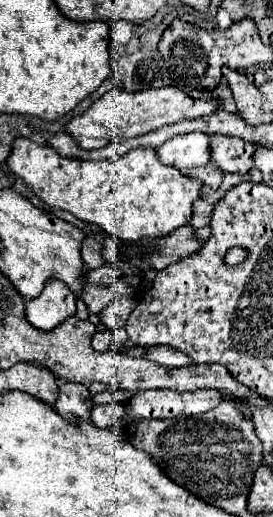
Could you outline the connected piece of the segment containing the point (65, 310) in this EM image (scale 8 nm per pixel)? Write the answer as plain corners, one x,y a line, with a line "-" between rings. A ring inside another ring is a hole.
47,281
43,293
39,297
35,297
33,301
25,301
25,317
27,321
41,331
51,331
55,329
59,323
63,323
65,319
75,315
75,297
71,293
71,289
63,283
63,281

